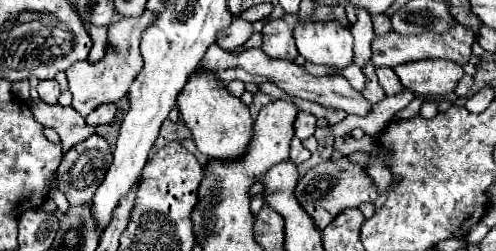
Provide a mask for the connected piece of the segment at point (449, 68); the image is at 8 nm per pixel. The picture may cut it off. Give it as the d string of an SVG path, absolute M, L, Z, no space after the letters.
M424 59L394 67L400 83L416 95L450 95L454 93L464 69L448 59Z

